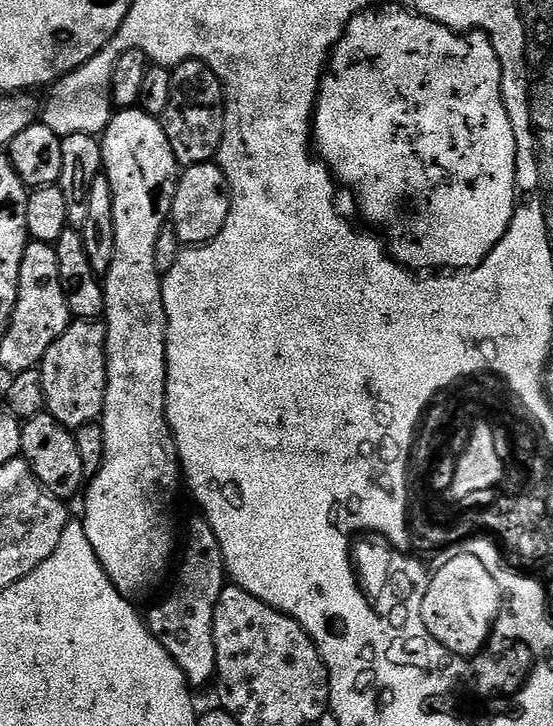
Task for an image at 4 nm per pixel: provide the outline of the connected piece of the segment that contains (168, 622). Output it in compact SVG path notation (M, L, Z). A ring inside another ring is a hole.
M203 518L188 524L188 545L184 548L184 561L176 576L172 593L161 604L146 612L148 629L154 638L178 662L182 674L193 689L203 684L211 685L216 675L216 651L214 650L214 610L218 598L226 587L226 569L222 558L222 546L208 521Z

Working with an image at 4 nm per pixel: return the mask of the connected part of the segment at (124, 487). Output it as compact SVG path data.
M139 107L117 111L109 119L108 128L102 133L100 149L104 155L102 172L103 175L108 177L110 190L114 198L114 242L116 243L116 253L107 276L103 277L102 280L104 285L104 315L102 320L108 330L108 385L106 386L106 402L104 403L102 417L102 427L106 438L106 454L98 474L87 481L86 491L82 496L82 501L84 500L82 523L86 530L86 538L90 538L90 546L94 546L94 554L98 554L98 562L106 570L110 582L114 582L114 586L123 596L137 598L136 596L144 596L147 592L154 591L163 582L164 575L168 572L168 559L171 558L172 551L176 548L176 524L172 521L172 499L175 498L176 491L182 488L182 469L180 456L176 453L176 439L172 437L172 428L168 424L168 406L166 404L168 319L166 318L164 299L162 298L162 273L156 269L156 263L154 262L154 246L158 242L158 234L169 223L174 194L176 193L176 183L180 180L182 169L176 163L174 150L170 150L170 138L166 138L163 123L157 117L150 115L150 113L141 110Z

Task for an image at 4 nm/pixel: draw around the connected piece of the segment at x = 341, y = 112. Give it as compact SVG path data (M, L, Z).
M369 10L367 12L359 12L346 26L344 36L336 43L336 47L332 50L332 55L328 57L328 67L325 68L324 77L320 80L320 94L316 98L316 110L314 113L315 151L318 153L319 159L331 168L332 175L336 177L337 181L339 181L343 187L345 184L345 186L356 195L356 200L360 203L361 214L373 224L369 224L373 229L379 230L382 233L392 259L397 260L399 264L404 265L404 267L409 270L467 270L476 268L492 253L494 246L498 246L498 242L502 242L502 238L506 234L506 230L510 226L510 222L514 218L518 207L518 189L516 186L516 135L514 134L514 126L510 122L510 114L504 105L502 66L500 65L500 59L494 50L492 39L484 32L475 31L467 34L453 32L452 29L447 28L445 24L427 20L425 16L419 15L411 10L395 10L396 12L380 11L381 10Z

